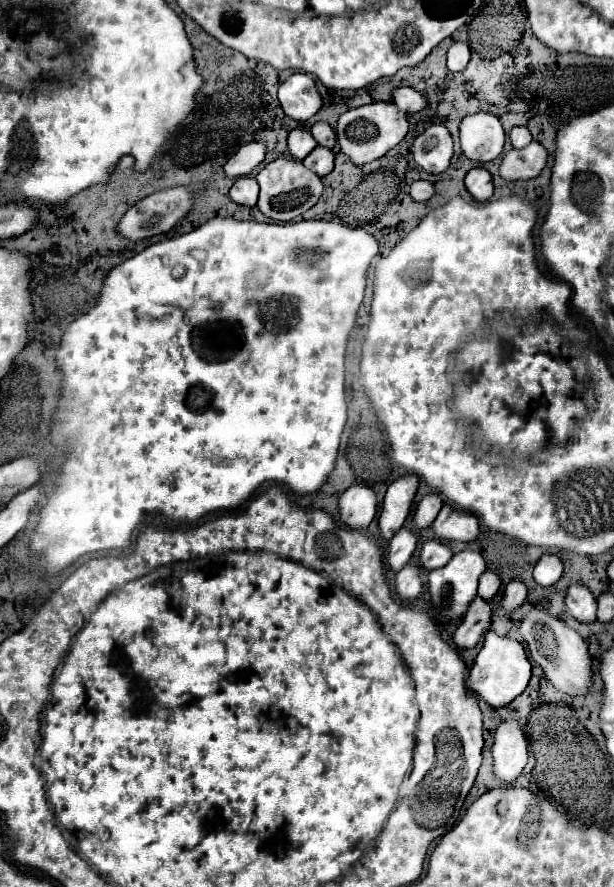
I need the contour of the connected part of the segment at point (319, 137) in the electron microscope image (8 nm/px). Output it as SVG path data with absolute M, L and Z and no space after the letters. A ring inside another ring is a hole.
M319 121L319 123L315 123L309 131L311 131L311 135L315 137L315 141L317 141L319 145L323 145L323 147L327 147L327 149L333 149L333 145L335 145L335 133L333 133L333 129L329 127L329 123Z

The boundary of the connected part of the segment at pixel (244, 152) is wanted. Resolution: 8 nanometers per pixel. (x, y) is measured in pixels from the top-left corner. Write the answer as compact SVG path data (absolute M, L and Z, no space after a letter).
M257 141L247 143L225 163L223 167L225 177L231 177L231 179L247 177L263 159L265 159L265 145Z

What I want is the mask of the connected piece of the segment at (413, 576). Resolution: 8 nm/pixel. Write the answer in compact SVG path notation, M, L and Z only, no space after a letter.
M407 563L395 575L395 593L401 601L415 601L421 593L421 567Z

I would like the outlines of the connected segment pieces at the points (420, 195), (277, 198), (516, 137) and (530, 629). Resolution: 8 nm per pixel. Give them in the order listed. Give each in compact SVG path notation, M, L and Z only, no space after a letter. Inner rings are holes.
M415 181L409 189L409 195L413 201L427 201L427 199L431 199L433 193L435 193L435 189L429 181Z
M279 157L267 163L255 179L261 187L257 207L263 215L267 215L273 221L291 221L299 217L301 213L311 209L323 193L321 179L313 171L309 171L301 161L295 161L293 157Z
M513 127L509 137L511 137L511 143L515 149L523 149L531 143L531 133L527 131L527 127Z
M545 609L531 611L521 623L519 633L527 641L531 657L539 663L547 675L547 679L567 695L587 695L593 685L593 669L591 669L591 655L587 643L581 635L569 629L563 621L553 619Z

